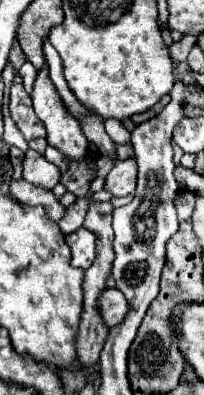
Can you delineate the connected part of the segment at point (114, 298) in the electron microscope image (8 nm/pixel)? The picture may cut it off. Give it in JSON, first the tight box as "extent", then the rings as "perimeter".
{"extent":[97,288,127,326],"perimeter":[[[105,288],[105,292],[97,300],[97,310],[105,324],[115,326],[127,316],[127,300],[117,288]]]}

